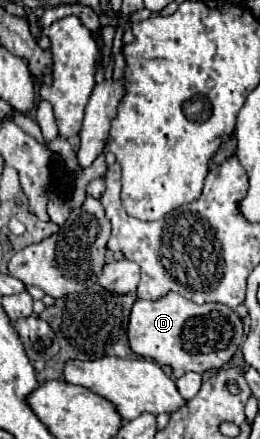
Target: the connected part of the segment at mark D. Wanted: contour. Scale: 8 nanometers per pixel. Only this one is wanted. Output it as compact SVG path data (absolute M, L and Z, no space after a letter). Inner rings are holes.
M171 292L159 300L137 300L131 310L127 336L137 356L171 366L173 376L179 378L185 372L205 372L227 366L243 342L243 322L229 306L219 302L199 306Z

